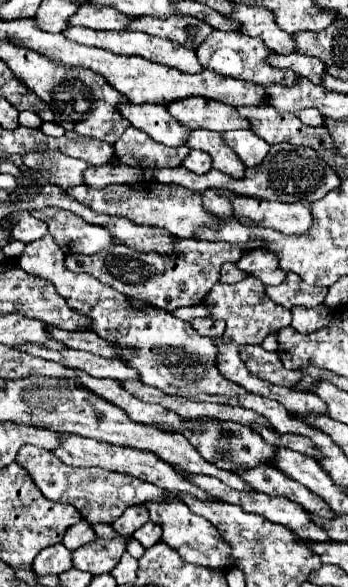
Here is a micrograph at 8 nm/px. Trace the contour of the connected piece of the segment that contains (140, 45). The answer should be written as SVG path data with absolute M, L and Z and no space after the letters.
M73 26L73 28L67 28L63 30L63 36L73 40L73 42L79 42L79 44L85 44L85 46L99 46L99 48L105 48L105 50L111 50L115 54L135 54L135 56L143 56L151 62L157 62L157 64L163 64L163 66L171 66L171 68L177 68L181 72L189 72L189 74L195 74L195 72L201 72L203 66L199 64L197 56L193 50L189 48L183 48L181 44L175 44L171 40L161 40L157 36L151 36L151 34L145 34L145 32L131 32L131 30L119 30L119 32L97 32L97 30L91 30L91 28L83 28L83 26Z

